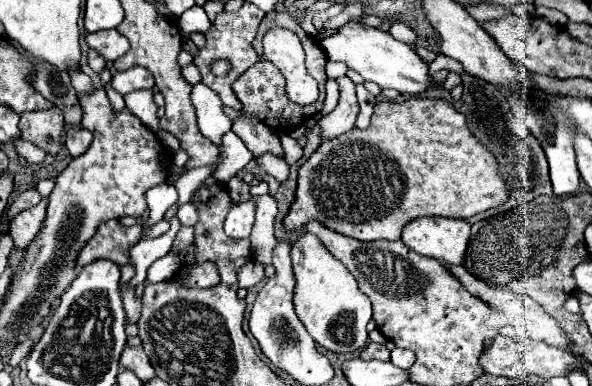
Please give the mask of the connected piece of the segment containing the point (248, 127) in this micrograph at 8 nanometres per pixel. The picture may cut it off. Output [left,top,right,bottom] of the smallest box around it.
[232,115,284,157]

